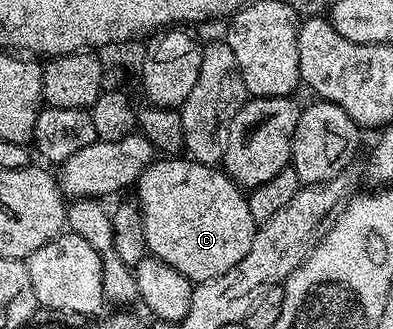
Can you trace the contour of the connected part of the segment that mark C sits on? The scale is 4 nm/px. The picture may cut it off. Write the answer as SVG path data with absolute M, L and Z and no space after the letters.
M160 157L141 173L134 184L135 191L142 213L147 254L166 261L166 265L178 269L178 273L192 280L193 284L205 283L234 269L234 265L250 253L250 245L254 245L258 225L254 217L250 217L248 196L219 166L197 163L187 157Z

